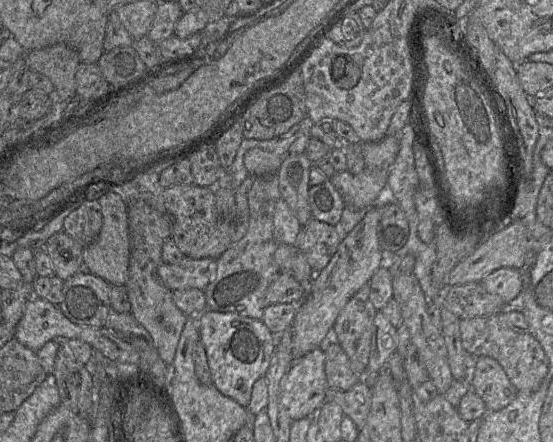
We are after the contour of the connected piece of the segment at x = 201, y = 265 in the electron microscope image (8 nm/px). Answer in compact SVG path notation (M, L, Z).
M185 257L179 263L162 263L156 273L161 283L172 291L192 288L204 290L213 280L216 269L216 259Z

